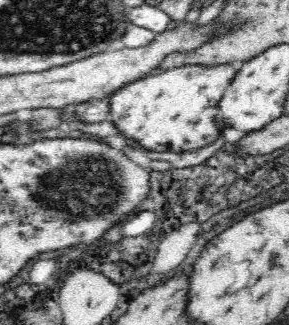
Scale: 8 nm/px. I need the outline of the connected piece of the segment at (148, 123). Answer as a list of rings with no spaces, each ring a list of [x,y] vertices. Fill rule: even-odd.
[[[231,65],[215,67],[185,66],[171,68],[166,71],[157,71],[137,81],[133,81],[121,89],[115,90],[107,97],[110,104],[110,121],[115,124],[117,131],[131,141],[137,141],[139,145],[150,151],[195,151],[200,147],[214,142],[224,135],[226,125],[216,119],[219,100],[224,91],[229,87],[231,79],[235,77],[235,69]]]

